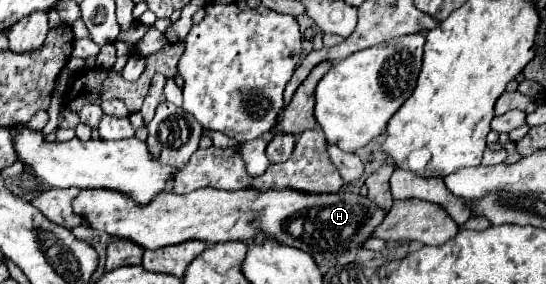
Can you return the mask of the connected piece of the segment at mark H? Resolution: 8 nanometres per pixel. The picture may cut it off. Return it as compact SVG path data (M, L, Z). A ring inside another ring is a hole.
M86 189L74 199L74 213L84 215L90 227L114 237L132 239L144 249L158 249L190 239L208 243L246 241L252 245L272 237L280 245L296 247L310 253L314 259L326 261L336 261L348 251L364 247L386 217L382 207L358 193L340 191L314 195L298 193L296 189L196 189L186 195L164 191L148 205L132 205L130 197L124 197L124 193L112 193L112 189Z

